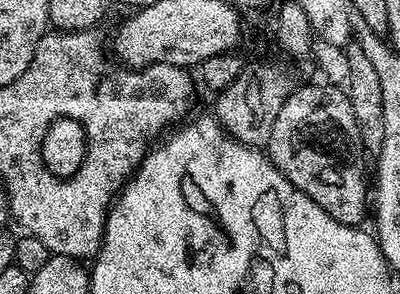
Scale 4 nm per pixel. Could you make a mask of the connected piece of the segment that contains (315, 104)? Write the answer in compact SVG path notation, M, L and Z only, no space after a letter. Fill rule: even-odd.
M321 85L322 87L297 86L286 99L286 105L282 105L277 120L270 129L270 141L266 148L266 154L272 160L272 164L280 170L306 197L310 197L334 221L342 221L342 225L351 227L361 226L365 221L364 214L370 211L370 185L366 183L366 152L361 145L361 137L358 133L357 121L354 118L353 106L348 100L347 90L339 86Z

